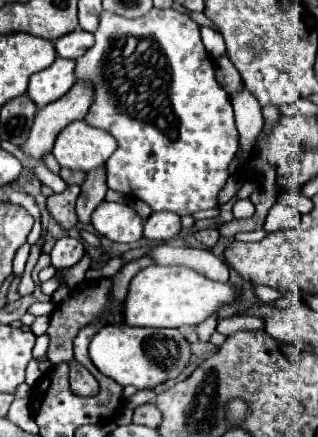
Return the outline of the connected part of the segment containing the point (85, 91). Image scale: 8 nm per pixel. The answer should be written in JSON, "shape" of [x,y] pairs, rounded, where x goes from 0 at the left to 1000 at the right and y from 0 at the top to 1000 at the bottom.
{"shape":[[[236,188],[230,201],[167,238],[148,238],[110,261],[110,284],[85,325],[66,334],[104,362],[135,366],[148,348],[160,348],[173,316],[192,293],[217,279],[261,275],[280,243],[292,238],[292,201],[267,197],[267,188]]]}

